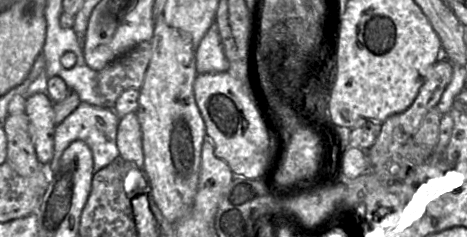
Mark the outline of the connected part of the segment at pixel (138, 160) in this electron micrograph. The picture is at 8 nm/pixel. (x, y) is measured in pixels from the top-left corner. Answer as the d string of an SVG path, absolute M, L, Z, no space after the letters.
M129 113L120 119L117 129L116 144L119 155L123 159L143 167L144 153L142 132L136 113Z

